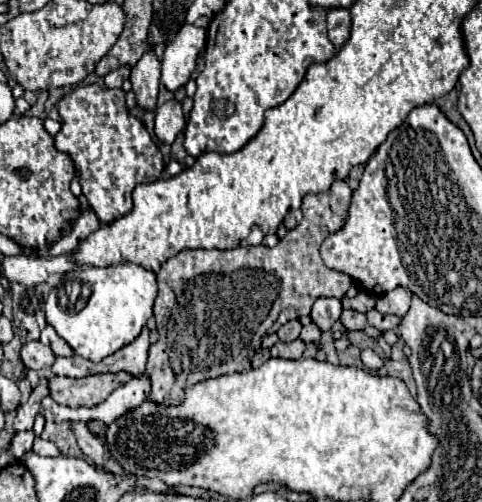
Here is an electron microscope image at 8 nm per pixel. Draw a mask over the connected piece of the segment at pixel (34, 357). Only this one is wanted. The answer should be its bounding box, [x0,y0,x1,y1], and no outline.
[20,341,56,371]

